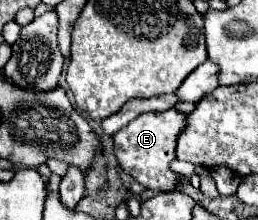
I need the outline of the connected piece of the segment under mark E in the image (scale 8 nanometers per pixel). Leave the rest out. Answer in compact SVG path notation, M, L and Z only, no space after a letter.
M176 109L142 113L126 127L122 127L114 135L114 143L116 143L116 157L124 173L132 175L146 189L174 191L178 185L178 175L170 169L170 163L176 159L176 139L184 131L184 127L186 127L186 115Z

